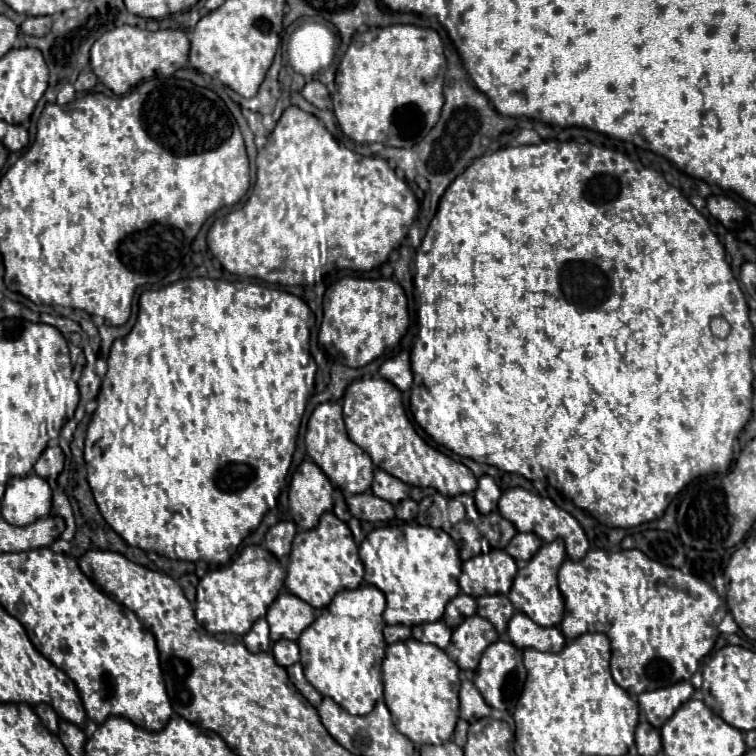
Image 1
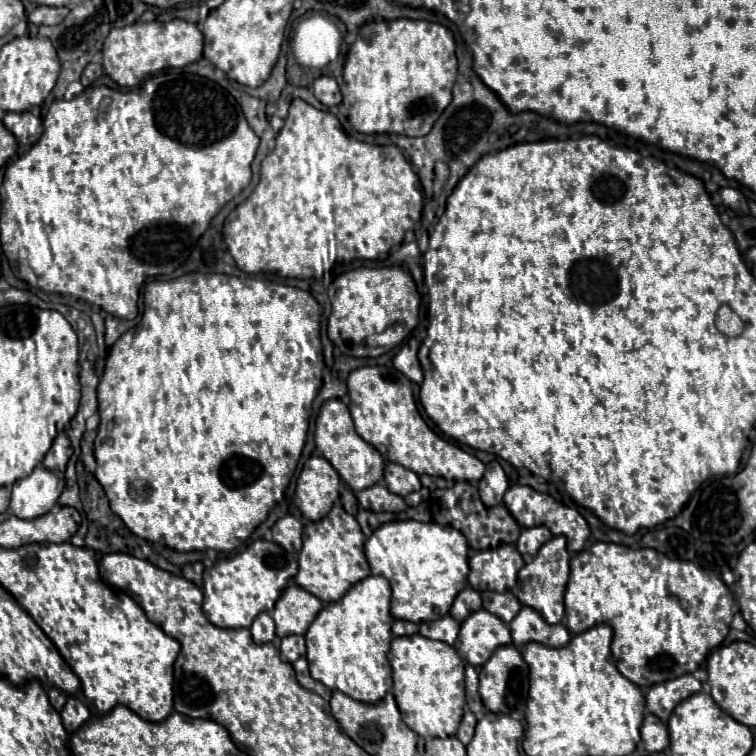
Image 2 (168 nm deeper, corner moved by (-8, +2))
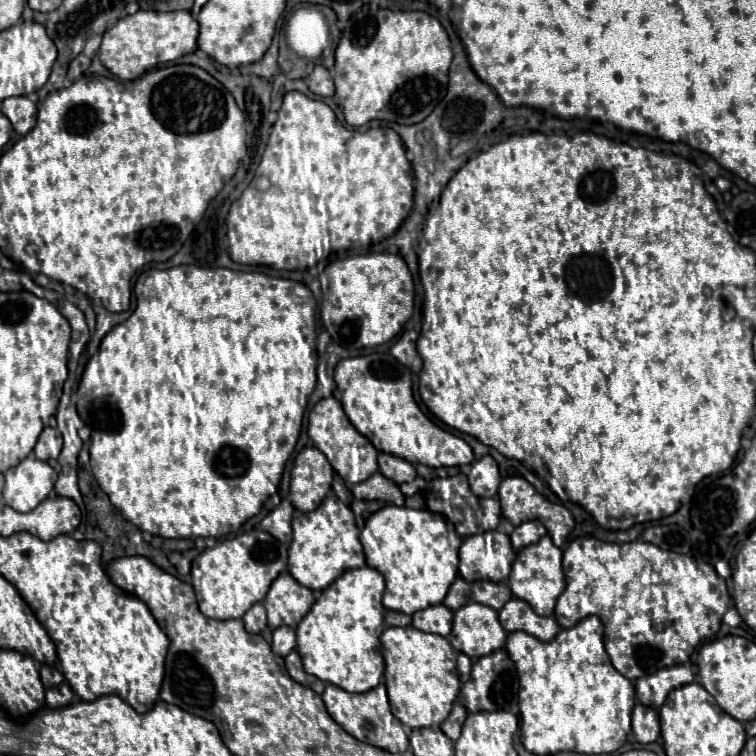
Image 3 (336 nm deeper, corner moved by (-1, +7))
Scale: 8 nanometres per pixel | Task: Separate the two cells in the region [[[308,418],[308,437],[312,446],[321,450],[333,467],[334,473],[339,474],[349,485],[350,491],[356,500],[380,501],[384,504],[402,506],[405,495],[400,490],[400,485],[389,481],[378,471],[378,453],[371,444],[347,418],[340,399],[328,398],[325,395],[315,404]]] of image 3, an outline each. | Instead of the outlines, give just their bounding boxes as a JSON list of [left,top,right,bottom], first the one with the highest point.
[[308,395,379,486],[349,472,405,506]]

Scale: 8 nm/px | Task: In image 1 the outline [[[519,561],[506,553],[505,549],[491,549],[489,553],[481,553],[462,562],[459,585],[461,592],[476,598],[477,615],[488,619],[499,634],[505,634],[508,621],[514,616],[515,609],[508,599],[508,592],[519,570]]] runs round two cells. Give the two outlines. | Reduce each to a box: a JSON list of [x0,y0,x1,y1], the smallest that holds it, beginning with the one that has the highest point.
[[459,549,519,597],[476,594,515,634]]

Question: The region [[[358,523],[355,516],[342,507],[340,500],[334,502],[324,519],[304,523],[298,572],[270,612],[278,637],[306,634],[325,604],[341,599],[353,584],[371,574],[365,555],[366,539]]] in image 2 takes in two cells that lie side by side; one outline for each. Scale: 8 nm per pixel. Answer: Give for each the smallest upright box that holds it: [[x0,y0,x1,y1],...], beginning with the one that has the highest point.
[[293,500,371,605],[270,582,324,638]]

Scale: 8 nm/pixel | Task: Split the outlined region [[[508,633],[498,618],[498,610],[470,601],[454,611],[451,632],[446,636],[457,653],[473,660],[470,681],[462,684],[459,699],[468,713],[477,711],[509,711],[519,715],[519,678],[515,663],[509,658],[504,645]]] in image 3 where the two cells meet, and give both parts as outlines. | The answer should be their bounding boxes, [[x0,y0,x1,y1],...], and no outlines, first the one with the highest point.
[[446,601,508,660],[459,649,519,715]]

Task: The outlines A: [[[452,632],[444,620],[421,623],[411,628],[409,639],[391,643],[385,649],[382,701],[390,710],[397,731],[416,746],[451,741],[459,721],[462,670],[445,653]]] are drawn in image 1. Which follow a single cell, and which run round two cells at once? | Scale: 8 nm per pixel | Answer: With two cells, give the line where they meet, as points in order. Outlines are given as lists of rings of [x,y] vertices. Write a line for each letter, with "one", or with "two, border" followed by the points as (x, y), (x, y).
A: two, border (410, 636), (422, 642), (435, 644), (444, 650)

